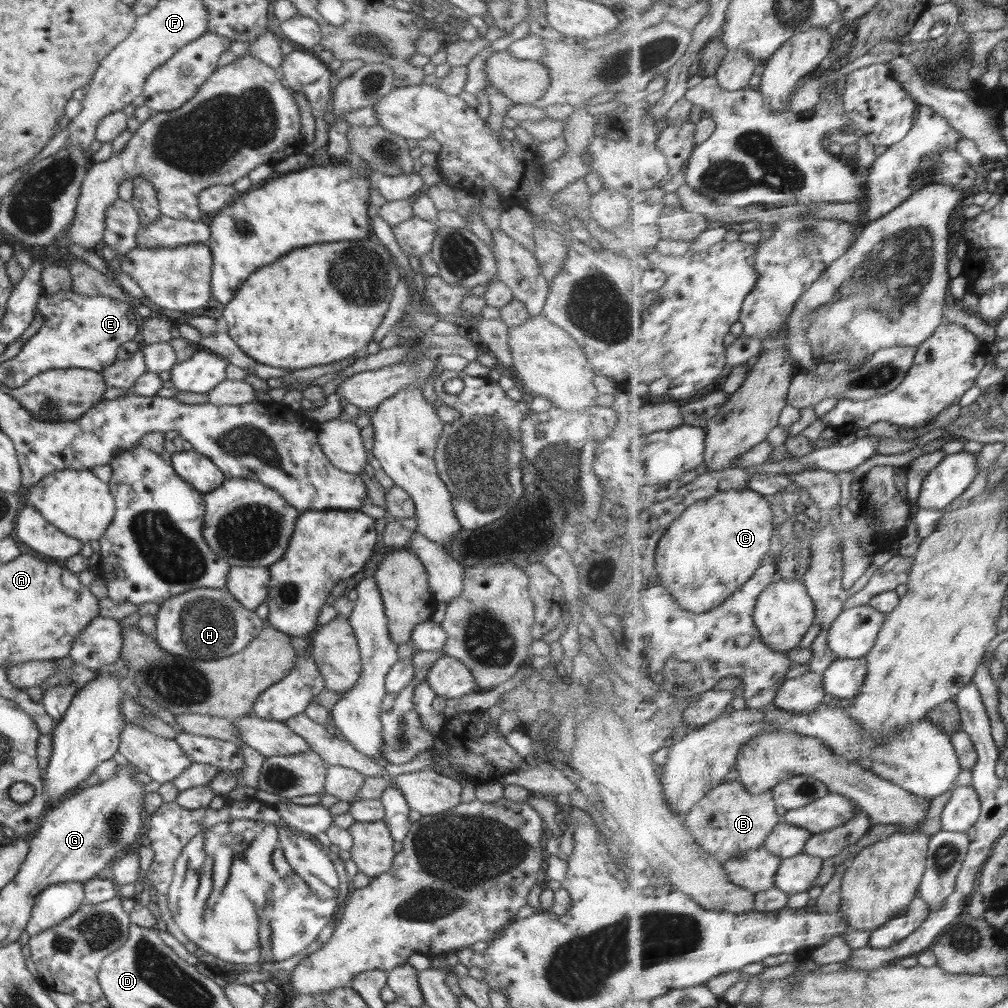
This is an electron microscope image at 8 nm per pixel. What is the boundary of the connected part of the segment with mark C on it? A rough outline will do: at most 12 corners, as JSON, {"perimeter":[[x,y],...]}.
{"perimeter":[[765,494],[693,504],[662,537],[657,569],[684,610],[726,604],[777,530]]}

